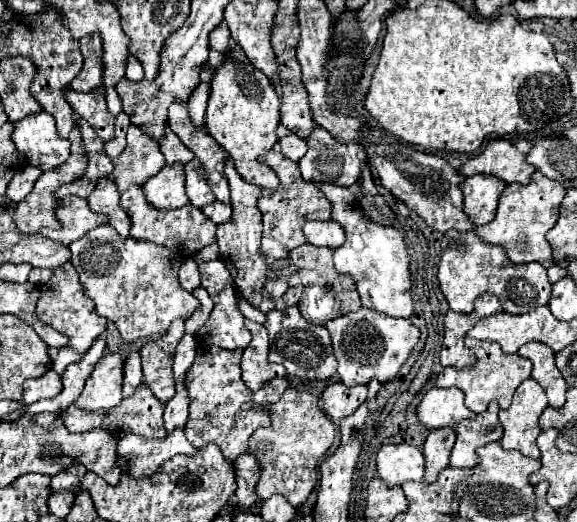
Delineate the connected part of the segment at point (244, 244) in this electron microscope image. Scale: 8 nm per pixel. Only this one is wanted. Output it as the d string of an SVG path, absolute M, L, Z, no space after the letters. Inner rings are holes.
M229 159L225 163L225 175L229 179L229 189L231 189L233 217L227 223L217 225L215 235L217 235L217 245L219 245L219 259L225 263L231 277L235 279L239 295L243 299L247 299L261 313L269 313L273 309L283 309L283 307L289 307L289 305L297 305L302 295L301 285L290 287L285 295L279 297L279 299L265 299L261 295L261 287L267 279L267 265L265 265L265 259L261 257L261 211L257 207L257 201L261 197L261 189L247 183L243 177L239 177Z

